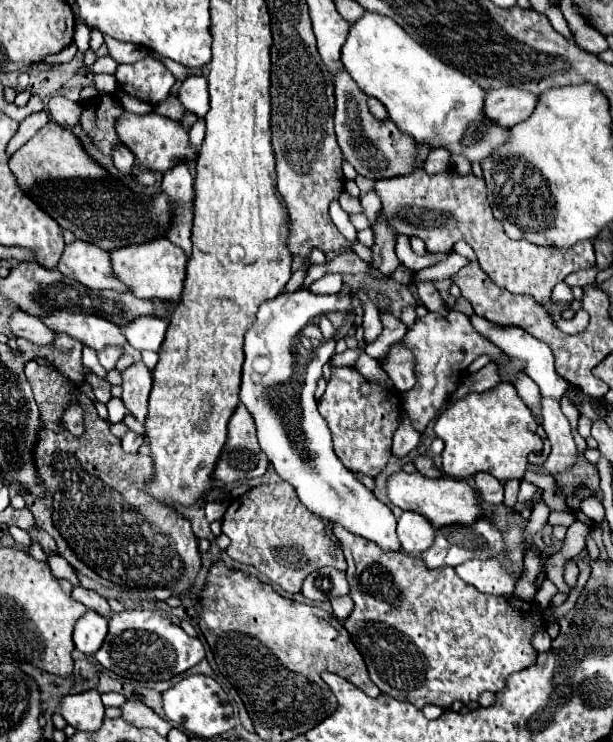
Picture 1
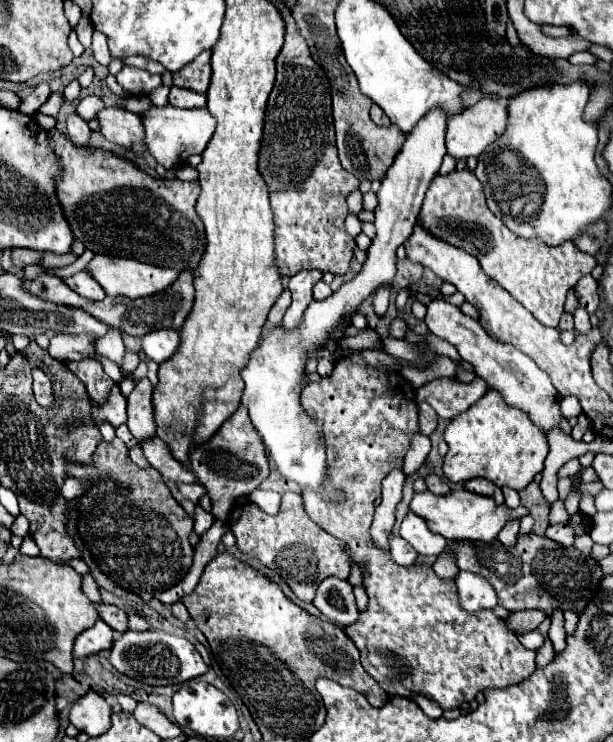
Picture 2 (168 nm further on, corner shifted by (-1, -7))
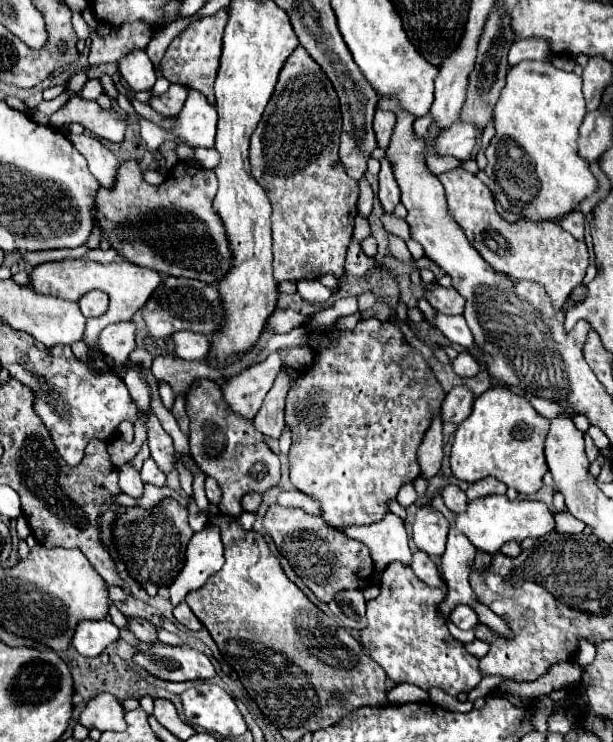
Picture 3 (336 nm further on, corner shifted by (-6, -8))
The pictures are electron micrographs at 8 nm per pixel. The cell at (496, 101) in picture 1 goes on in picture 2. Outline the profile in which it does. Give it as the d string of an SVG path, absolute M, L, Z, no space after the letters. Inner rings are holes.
M488 95L482 97L476 105L468 107L464 113L460 113L448 121L448 129L446 129L448 155L452 155L454 159L478 157L486 149L486 145L494 143L504 133L506 125L508 125L508 101L492 99Z

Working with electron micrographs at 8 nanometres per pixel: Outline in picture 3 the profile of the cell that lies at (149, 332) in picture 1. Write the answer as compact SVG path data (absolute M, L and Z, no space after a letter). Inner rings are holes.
M175 332L173 354L183 360L203 360L211 350L211 338L197 332Z

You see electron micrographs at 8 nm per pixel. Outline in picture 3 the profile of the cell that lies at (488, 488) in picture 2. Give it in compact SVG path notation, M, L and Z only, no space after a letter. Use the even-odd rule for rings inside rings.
M483 478L467 488L467 500L475 500L481 496L489 496L489 494L505 494L505 492L507 492L507 486L501 480Z

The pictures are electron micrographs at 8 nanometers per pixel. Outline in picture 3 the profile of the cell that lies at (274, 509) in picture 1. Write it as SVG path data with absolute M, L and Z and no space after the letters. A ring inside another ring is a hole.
M271 504L263 526L269 530L281 554L289 554L293 570L321 602L329 602L341 590L363 590L371 586L373 560L369 556L369 548L357 540L347 538L335 528L329 528L319 516L309 516L301 508Z

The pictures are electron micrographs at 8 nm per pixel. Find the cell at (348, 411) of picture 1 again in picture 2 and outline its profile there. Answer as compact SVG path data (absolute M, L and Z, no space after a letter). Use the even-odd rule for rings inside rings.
M352 355L342 357L336 363L332 375L322 377L320 383L308 383L300 399L304 409L314 413L322 421L330 479L338 489L346 491L346 501L340 505L322 501L320 495L312 491L302 491L306 511L310 519L316 521L324 531L348 545L352 563L360 563L364 567L362 587L366 589L370 601L366 611L360 613L358 621L346 627L346 635L354 641L354 645L360 651L364 671L372 679L376 679L376 683L388 695L424 695L436 701L444 711L458 709L464 701L474 701L474 697L484 689L504 689L528 679L528 675L532 675L532 671L536 669L536 653L526 649L518 641L518 635L508 627L504 619L500 619L490 609L478 613L464 611L460 607L460 597L454 579L440 579L430 565L416 563L412 567L400 567L392 563L388 551L372 547L370 523L376 509L374 501L382 493L380 483L394 467L402 465L402 459L410 447L410 439L418 431L418 407L414 399L414 389L402 379L400 373L384 373L372 369L364 363L364 359Z

